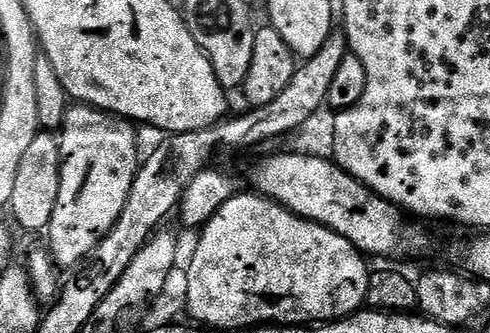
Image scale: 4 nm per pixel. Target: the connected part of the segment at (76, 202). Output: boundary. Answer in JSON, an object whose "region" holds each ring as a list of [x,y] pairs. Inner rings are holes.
{"region":[[[86,104],[68,105],[67,114],[63,117],[61,133],[58,135],[59,151],[61,152],[61,188],[57,188],[57,205],[53,208],[53,220],[49,220],[45,231],[45,237],[51,241],[51,246],[49,245],[50,253],[60,267],[78,267],[79,262],[85,260],[85,256],[89,256],[89,252],[93,252],[93,248],[97,248],[97,244],[109,233],[113,228],[113,224],[117,224],[117,216],[121,216],[121,208],[125,208],[125,200],[129,200],[129,188],[133,188],[135,174],[141,165],[141,153],[139,154],[139,146],[135,143],[134,129],[136,130],[136,127],[130,121],[124,120],[114,114],[109,114],[105,110],[96,110],[94,106]]]}

